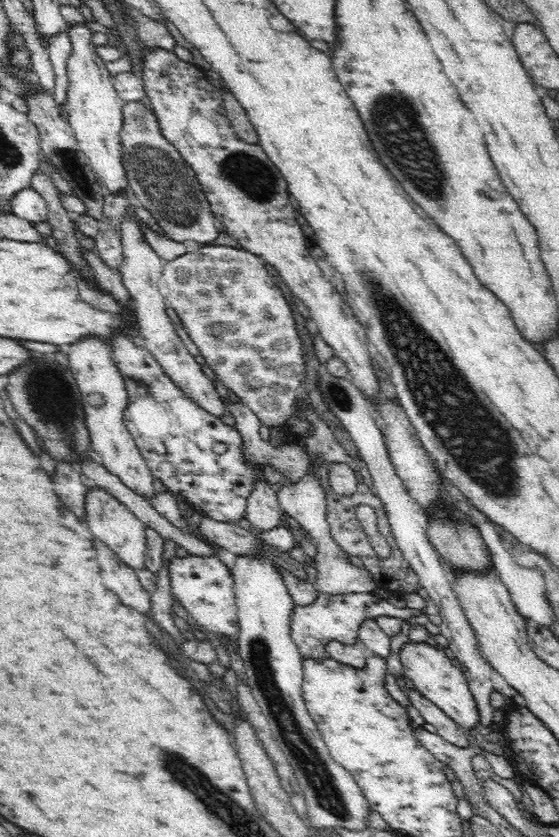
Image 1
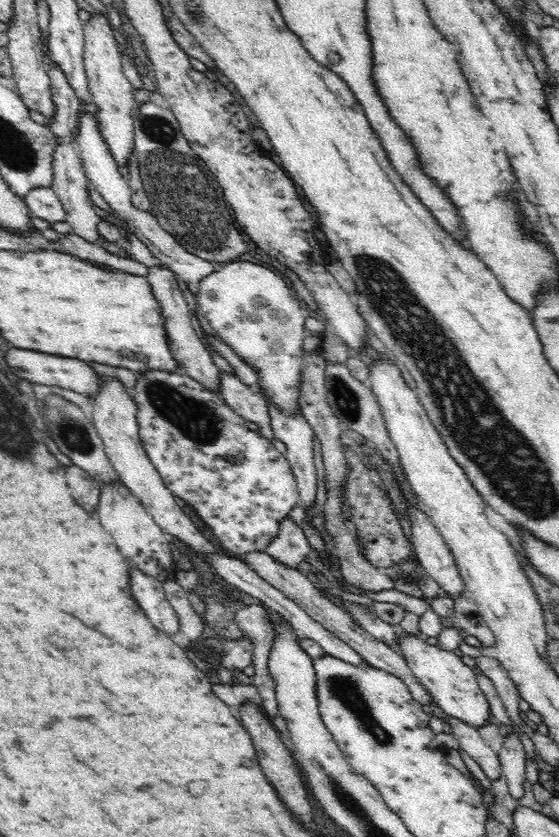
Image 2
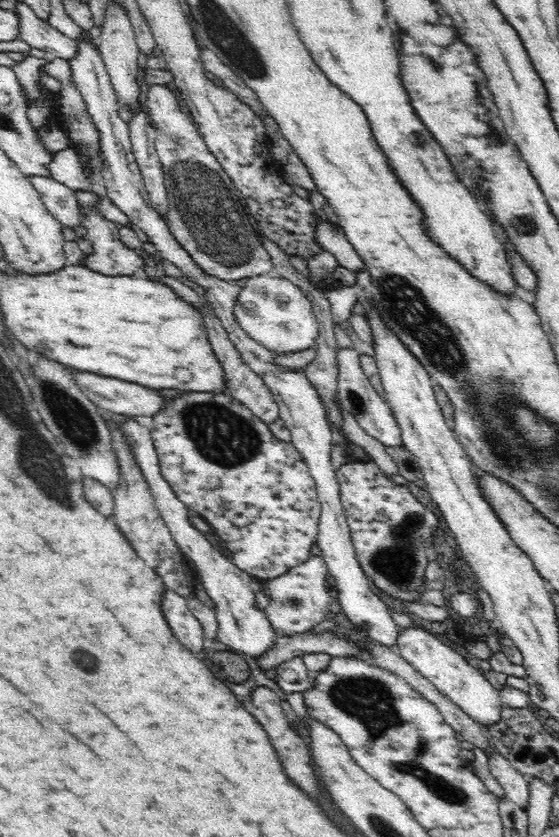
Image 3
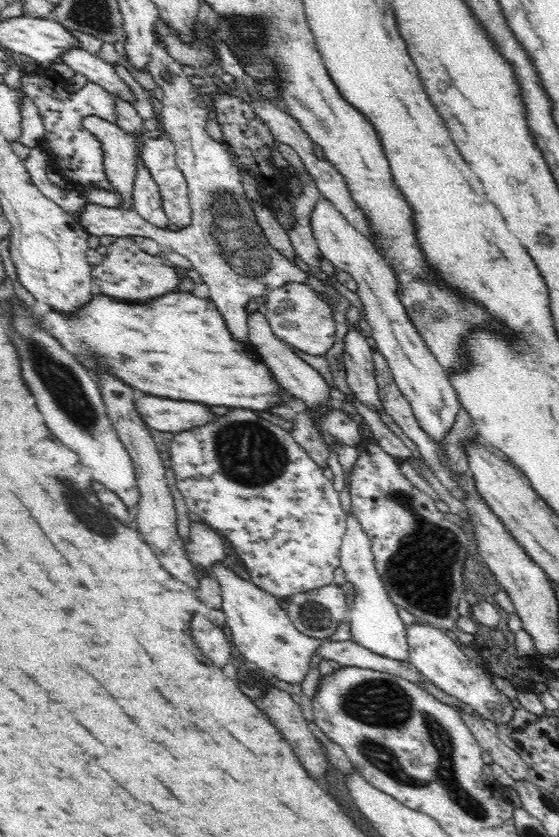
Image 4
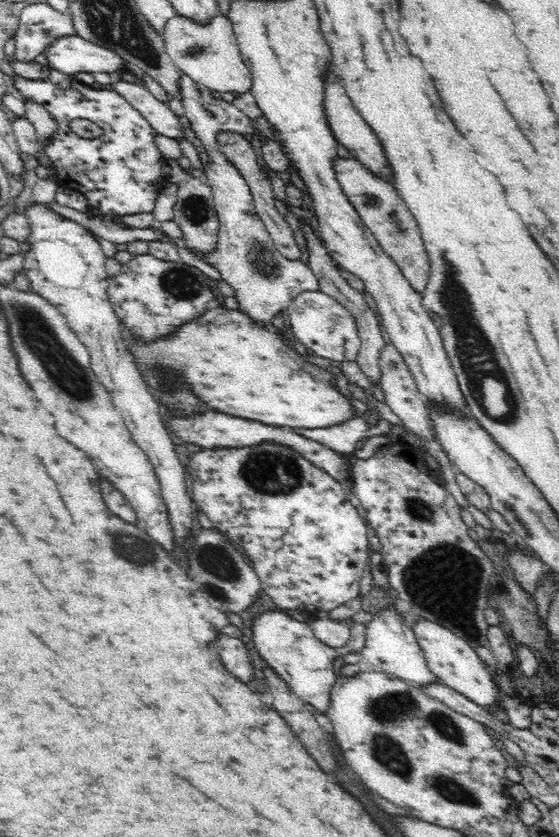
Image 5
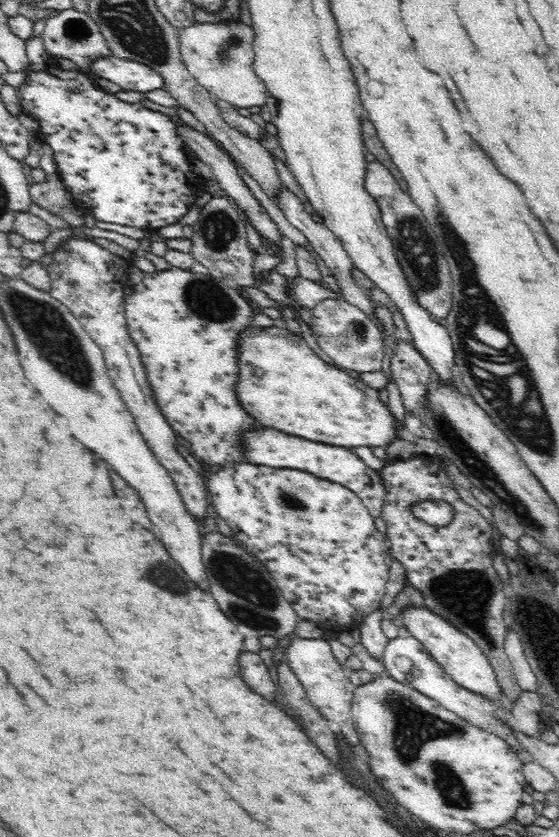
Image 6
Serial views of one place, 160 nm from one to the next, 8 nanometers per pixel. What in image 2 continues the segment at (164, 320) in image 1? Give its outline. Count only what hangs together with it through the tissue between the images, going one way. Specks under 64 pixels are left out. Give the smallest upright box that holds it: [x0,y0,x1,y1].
[147,266,221,394]

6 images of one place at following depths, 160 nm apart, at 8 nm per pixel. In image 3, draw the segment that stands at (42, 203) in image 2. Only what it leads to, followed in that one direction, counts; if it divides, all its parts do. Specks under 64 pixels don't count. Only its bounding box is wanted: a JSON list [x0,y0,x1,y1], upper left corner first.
[29,176,82,228]

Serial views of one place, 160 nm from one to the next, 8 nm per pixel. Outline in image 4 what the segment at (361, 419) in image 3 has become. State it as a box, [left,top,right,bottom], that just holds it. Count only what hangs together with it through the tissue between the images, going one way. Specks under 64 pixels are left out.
[344,325,383,409]

